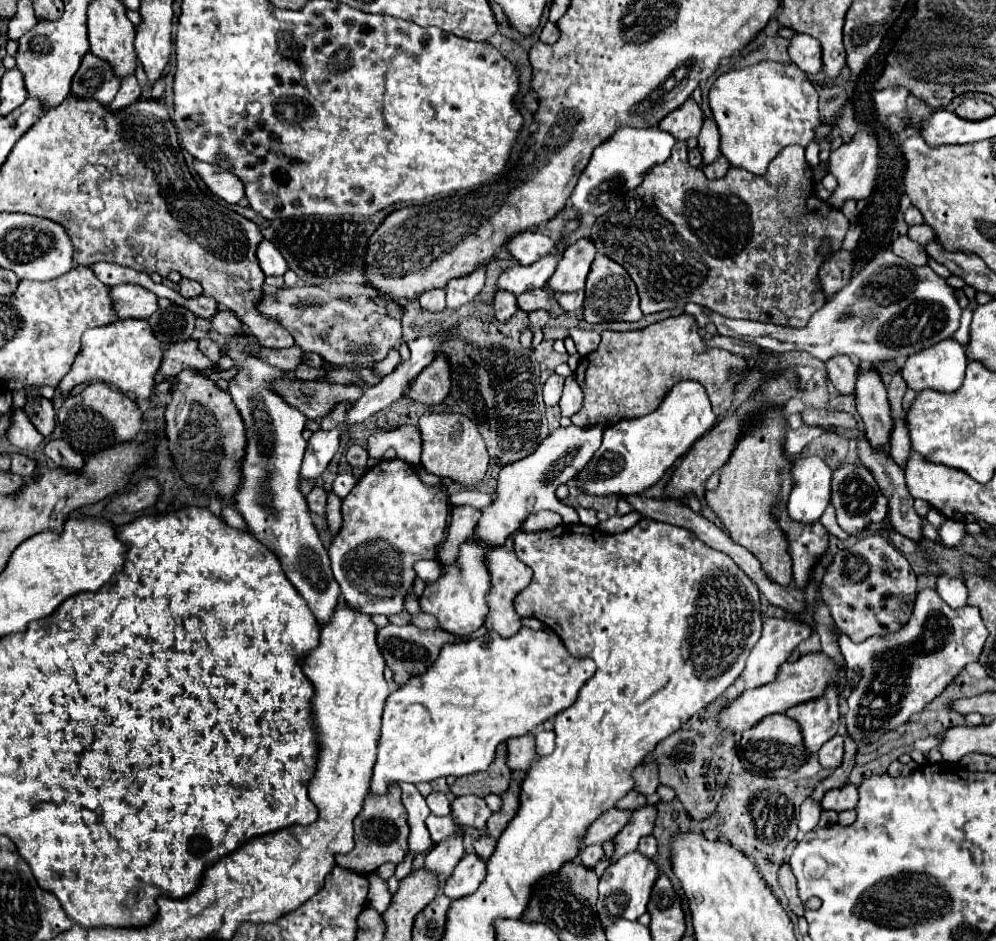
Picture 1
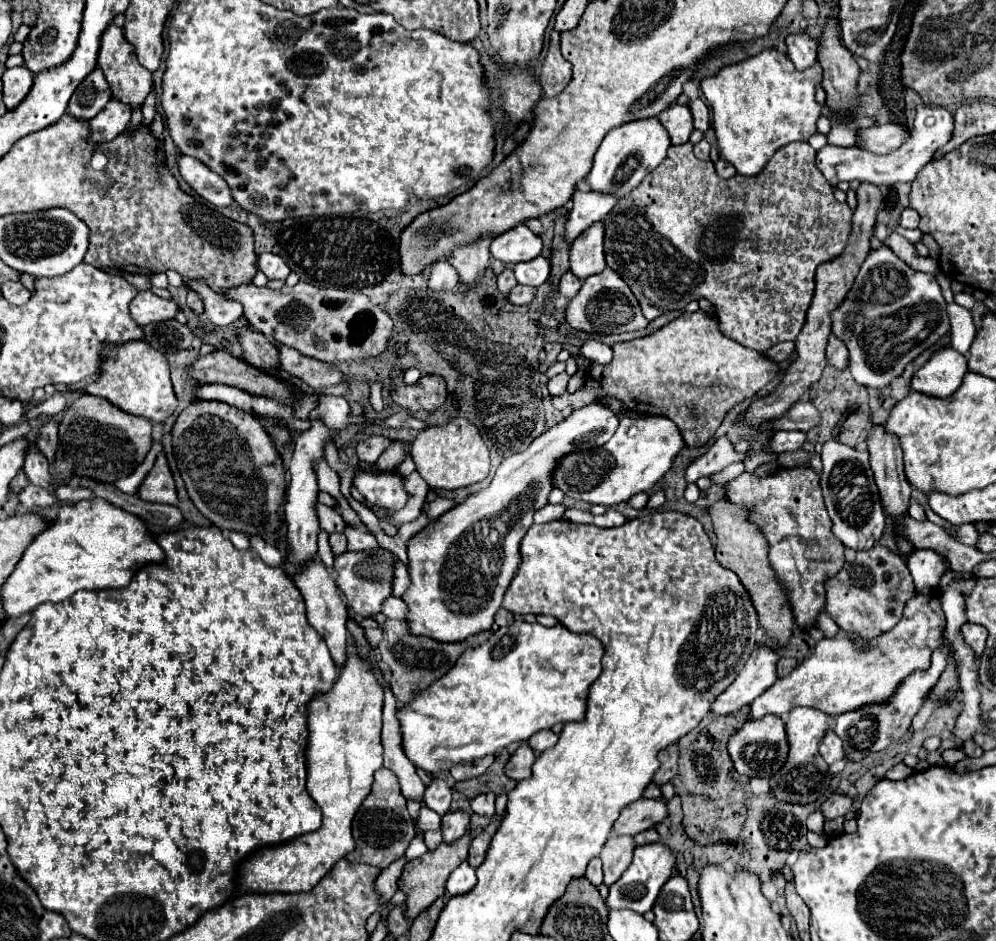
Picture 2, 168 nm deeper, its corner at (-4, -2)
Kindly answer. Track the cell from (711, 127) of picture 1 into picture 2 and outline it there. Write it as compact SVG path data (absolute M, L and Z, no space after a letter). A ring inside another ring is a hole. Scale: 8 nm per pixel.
M695 98L689 102L689 108L695 120L695 128L701 132L707 132L711 128L711 122L709 122L709 108L705 106L705 102L701 98Z

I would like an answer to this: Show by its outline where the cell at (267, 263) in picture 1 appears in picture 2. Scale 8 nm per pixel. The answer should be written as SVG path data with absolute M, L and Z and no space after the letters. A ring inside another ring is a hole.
M265 252L259 256L259 270L269 278L269 280L275 280L275 278L287 278L289 276L289 266L285 264L285 260L277 254L271 254L271 252Z

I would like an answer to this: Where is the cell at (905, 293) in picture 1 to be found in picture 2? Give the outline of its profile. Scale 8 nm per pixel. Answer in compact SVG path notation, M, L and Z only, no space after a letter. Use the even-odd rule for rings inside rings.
M885 242L869 252L849 294L831 314L831 332L849 350L853 378L871 388L891 384L923 350L945 340L949 330L947 302L935 276L909 268Z

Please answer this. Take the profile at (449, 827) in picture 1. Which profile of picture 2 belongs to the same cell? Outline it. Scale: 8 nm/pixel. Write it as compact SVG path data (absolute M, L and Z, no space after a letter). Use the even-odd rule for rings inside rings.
M421 806L421 812L419 812L419 828L423 832L427 830L439 830L441 828L441 818L437 812L431 812L431 808L427 806Z

